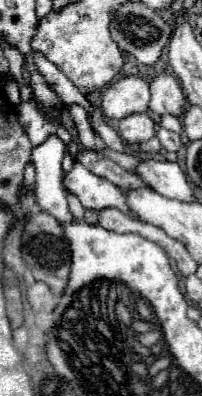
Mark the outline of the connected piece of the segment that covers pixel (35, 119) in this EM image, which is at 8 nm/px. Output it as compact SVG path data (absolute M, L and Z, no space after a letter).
M32 96L30 102L22 102L18 106L18 120L20 124L24 126L30 142L34 146L40 146L48 136L56 134L66 146L68 146L68 152L72 154L72 158L76 158L76 152L78 152L78 144L74 142L74 138L70 136L70 132L54 122L50 122L46 116L42 116L40 112L40 104L36 102L36 98Z

